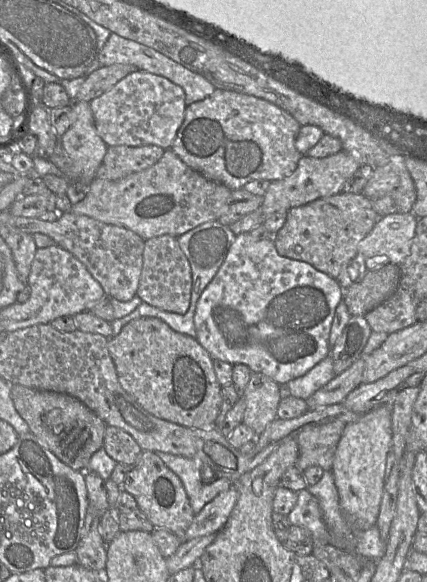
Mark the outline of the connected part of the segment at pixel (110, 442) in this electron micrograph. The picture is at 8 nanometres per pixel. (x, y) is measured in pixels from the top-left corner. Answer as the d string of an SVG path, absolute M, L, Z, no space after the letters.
M106 426L103 449L116 462L126 465L133 465L140 456L142 450L138 443L126 431Z

